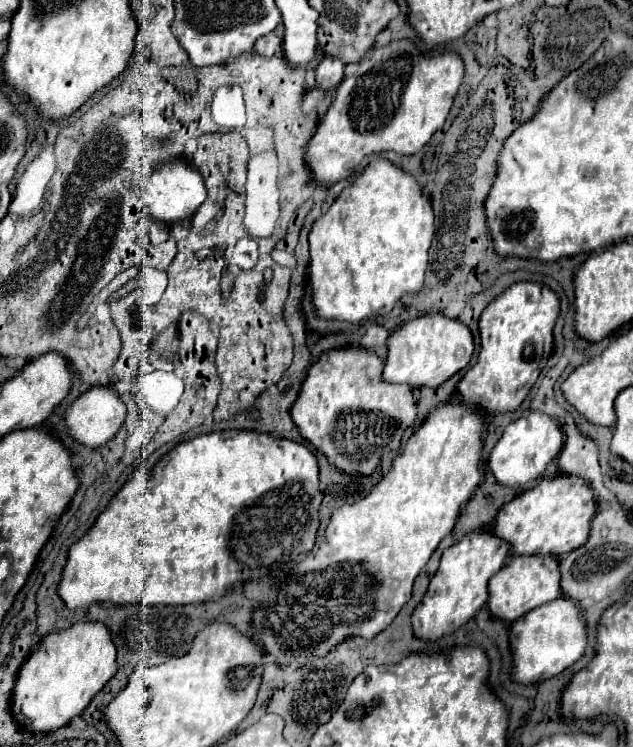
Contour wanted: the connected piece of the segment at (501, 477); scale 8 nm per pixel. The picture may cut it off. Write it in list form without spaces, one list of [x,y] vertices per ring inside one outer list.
[[[530,411],[526,417],[520,417],[506,427],[504,435],[490,451],[488,465],[496,481],[500,481],[500,485],[524,487],[526,483],[542,477],[546,465],[558,457],[560,445],[564,445],[564,435],[560,433],[560,425],[552,417],[540,411]]]

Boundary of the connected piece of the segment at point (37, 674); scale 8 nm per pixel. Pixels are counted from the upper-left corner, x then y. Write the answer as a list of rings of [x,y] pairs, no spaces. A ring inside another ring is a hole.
[[[86,621],[50,633],[42,637],[38,651],[30,653],[18,673],[12,695],[12,715],[24,731],[56,731],[80,715],[116,671],[116,647],[102,623]]]

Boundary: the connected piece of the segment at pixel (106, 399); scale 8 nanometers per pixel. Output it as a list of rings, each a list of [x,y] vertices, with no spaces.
[[[90,387],[86,393],[82,393],[66,409],[62,421],[64,421],[72,439],[82,443],[84,447],[98,449],[102,445],[106,445],[110,439],[114,439],[120,425],[124,423],[124,417],[126,417],[126,407],[124,407],[124,403],[120,401],[118,393],[112,387]]]

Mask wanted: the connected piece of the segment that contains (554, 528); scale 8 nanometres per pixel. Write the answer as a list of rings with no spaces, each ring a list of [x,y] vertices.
[[[560,475],[542,479],[534,489],[524,491],[504,505],[494,519],[492,533],[512,547],[512,555],[562,555],[588,541],[594,513],[594,489],[580,477]]]

